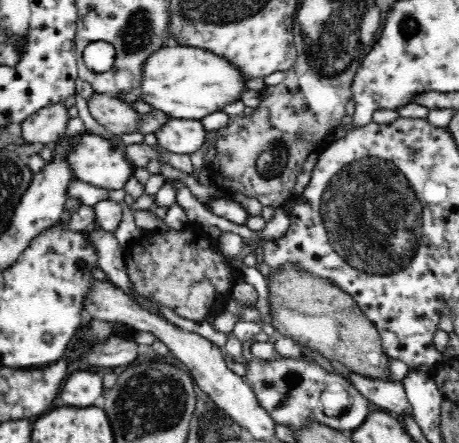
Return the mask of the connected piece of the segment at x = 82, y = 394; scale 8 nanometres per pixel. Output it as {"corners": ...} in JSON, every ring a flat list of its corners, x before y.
{"corners":[[73,372,57,398,57,404,69,408,87,408,95,405,95,400,103,394,103,379,93,372]]}

